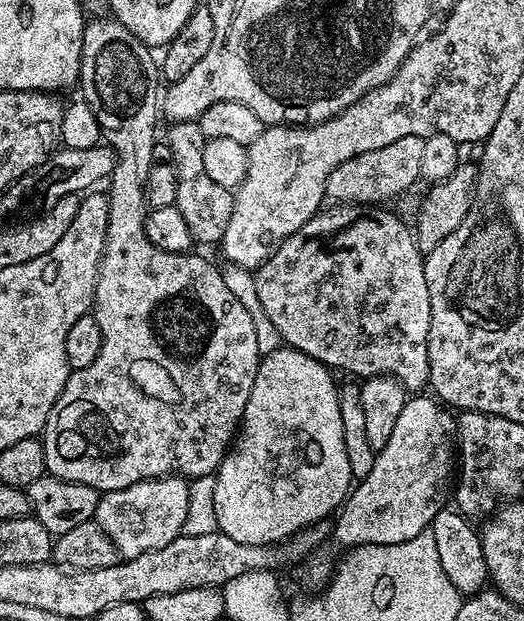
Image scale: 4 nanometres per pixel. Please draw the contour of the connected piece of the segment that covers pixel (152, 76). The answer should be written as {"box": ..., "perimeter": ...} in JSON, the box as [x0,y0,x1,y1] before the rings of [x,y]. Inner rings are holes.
{"box":[43,21,259,492],"perimeter":[[[88,21],[83,27],[83,56],[79,65],[81,87],[83,86],[82,101],[93,108],[100,127],[105,134],[106,145],[115,151],[115,167],[109,179],[111,190],[106,193],[109,204],[109,220],[107,221],[107,239],[103,249],[103,259],[99,265],[99,275],[95,285],[93,299],[93,317],[97,320],[97,328],[101,328],[101,352],[97,352],[97,360],[89,364],[89,368],[72,370],[61,396],[57,400],[54,411],[47,420],[43,447],[46,452],[47,474],[52,478],[69,480],[77,484],[89,484],[89,488],[100,492],[129,488],[129,484],[149,482],[157,478],[166,478],[171,475],[194,480],[206,474],[215,474],[223,457],[231,449],[233,439],[237,434],[237,427],[243,421],[245,404],[249,404],[249,392],[253,392],[253,380],[257,380],[259,367],[259,345],[257,344],[257,328],[255,327],[255,314],[241,304],[238,293],[223,279],[223,274],[207,258],[202,258],[196,252],[170,254],[159,249],[147,239],[143,227],[147,222],[149,207],[143,197],[143,185],[149,178],[151,160],[155,156],[157,139],[155,139],[155,125],[161,118],[161,66],[152,51],[129,28],[125,28],[117,21],[112,21],[111,26],[102,26],[99,22]]]}

